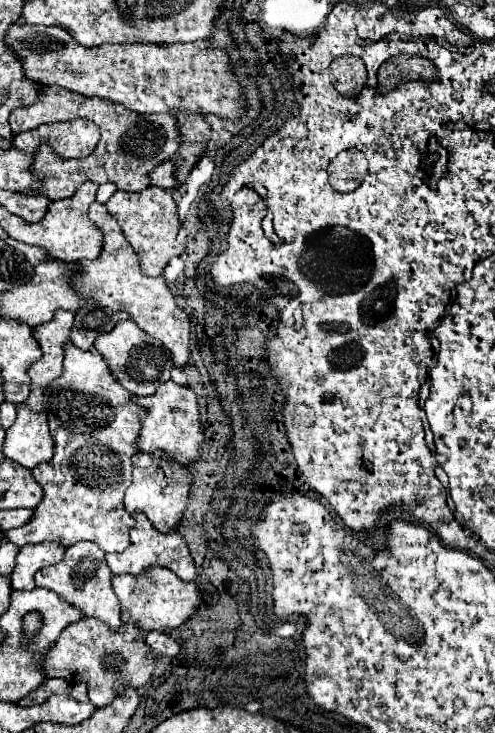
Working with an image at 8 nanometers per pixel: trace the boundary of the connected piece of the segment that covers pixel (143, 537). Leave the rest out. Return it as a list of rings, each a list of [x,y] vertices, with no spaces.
[[[134,516],[134,520],[136,526],[130,530],[130,546],[120,554],[106,554],[106,562],[112,574],[142,574],[150,566],[164,566],[176,572],[182,580],[192,582],[196,578],[196,568],[190,550],[186,546],[186,540],[178,532],[170,532],[170,534],[158,532],[144,516]]]

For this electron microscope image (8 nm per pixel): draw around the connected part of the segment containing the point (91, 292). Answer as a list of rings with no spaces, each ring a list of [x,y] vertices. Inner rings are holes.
[[[94,202],[90,206],[90,220],[100,226],[104,232],[104,248],[96,260],[80,260],[82,274],[76,280],[76,292],[88,300],[96,300],[98,306],[110,310],[124,310],[132,316],[132,320],[152,338],[160,340],[170,352],[176,366],[186,368],[190,360],[190,316],[184,308],[178,306],[176,298],[172,296],[164,276],[148,278],[140,270],[140,258],[134,248],[126,242],[122,228],[118,226],[116,218],[112,218],[106,210],[106,204]]]

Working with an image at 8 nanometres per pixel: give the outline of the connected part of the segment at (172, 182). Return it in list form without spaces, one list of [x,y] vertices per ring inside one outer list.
[[[174,160],[162,162],[160,166],[156,166],[150,172],[150,186],[160,186],[160,188],[168,188],[168,190],[178,186],[178,180],[174,176]]]

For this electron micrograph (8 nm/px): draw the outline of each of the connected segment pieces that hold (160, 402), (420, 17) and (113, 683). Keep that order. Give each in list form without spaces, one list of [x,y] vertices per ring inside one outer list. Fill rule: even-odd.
[[[168,380],[162,386],[158,386],[154,396],[144,396],[144,398],[134,396],[134,402],[148,410],[146,418],[142,420],[142,430],[140,430],[140,440],[138,440],[140,450],[144,452],[168,450],[174,454],[174,460],[182,464],[196,462],[200,458],[198,450],[204,444],[204,428],[200,426],[198,396],[188,386],[180,386]]]
[[[429,5],[416,13],[415,27],[411,29],[413,37],[440,36],[450,44],[454,44],[454,40],[460,40],[460,29],[456,30],[456,25],[445,16],[440,7]]]
[[[82,618],[80,622],[74,622],[62,630],[56,644],[44,658],[44,672],[48,678],[64,678],[70,684],[86,682],[90,686],[90,700],[96,704],[96,708],[106,706],[116,698],[116,694],[122,690],[120,686],[124,686],[126,682],[130,682],[134,688],[140,688],[152,678],[154,658],[140,630],[142,628],[136,624],[122,624],[120,630],[112,630],[98,618]],[[114,652],[124,658],[122,672],[104,670],[102,666],[100,658],[110,658]]]

